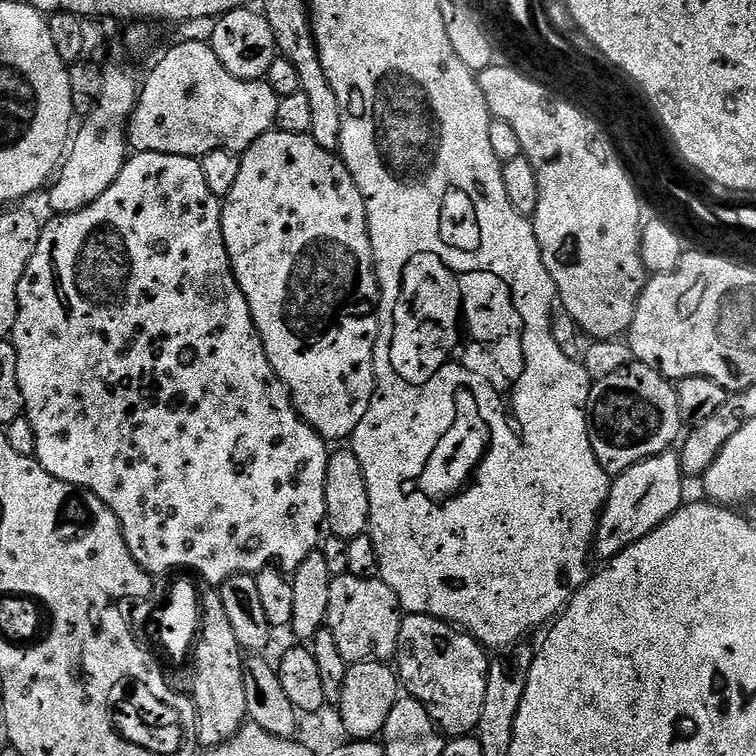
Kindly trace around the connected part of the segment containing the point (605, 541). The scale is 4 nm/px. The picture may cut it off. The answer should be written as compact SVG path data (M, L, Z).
M676 450L646 458L615 477L596 527L595 559L600 559L600 562L613 560L618 553L626 550L626 546L638 542L638 538L646 538L646 534L662 526L662 522L666 522L666 518L685 503L684 483L686 477L680 465L680 453Z

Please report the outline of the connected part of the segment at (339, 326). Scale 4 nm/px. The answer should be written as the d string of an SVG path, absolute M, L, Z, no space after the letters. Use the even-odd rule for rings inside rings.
M273 130L266 134L262 134L262 138L258 138L240 156L240 169L238 170L238 178L234 181L234 190L230 190L230 194L222 204L222 234L224 235L224 241L226 242L226 250L230 254L230 262L232 263L234 274L236 275L236 281L242 290L242 294L246 294L246 302L250 306L250 314L254 318L254 326L262 338L262 346L266 350L266 358L270 358L270 366L274 366L274 374L278 374L280 381L287 386L288 393L292 399L292 404L296 407L296 412L326 442L333 442L332 440L347 441L354 434L358 422L362 422L362 417L366 415L366 410L370 410L370 402L374 398L374 390L376 389L374 346L376 345L376 339L380 333L380 318L378 315L380 283L376 281L376 264L372 261L372 247L370 246L370 234L368 233L368 223L366 222L366 206L364 205L364 199L358 190L358 186L354 182L354 178L348 173L348 168L344 165L344 161L340 159L339 155L326 151L322 146L318 146L318 142L314 142L311 135L286 134L279 130Z

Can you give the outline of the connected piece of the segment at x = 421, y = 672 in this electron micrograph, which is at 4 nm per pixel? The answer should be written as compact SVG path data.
M408 614L401 619L394 671L403 691L426 706L445 737L471 736L477 731L486 697L489 663L484 645L455 624L433 616Z

